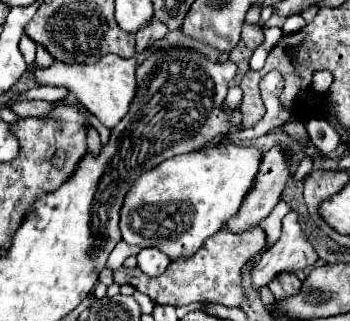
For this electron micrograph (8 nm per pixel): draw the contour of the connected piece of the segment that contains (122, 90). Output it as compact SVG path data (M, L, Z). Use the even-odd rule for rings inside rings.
M137 47L137 53L131 59L123 59L119 55L107 55L99 63L93 65L65 65L59 61L53 61L49 69L33 69L35 81L39 85L63 85L69 89L69 95L75 97L81 105L85 105L105 127L113 129L129 111L129 105L135 97L137 91L137 81L135 81L135 69L139 65L137 55L143 49Z

